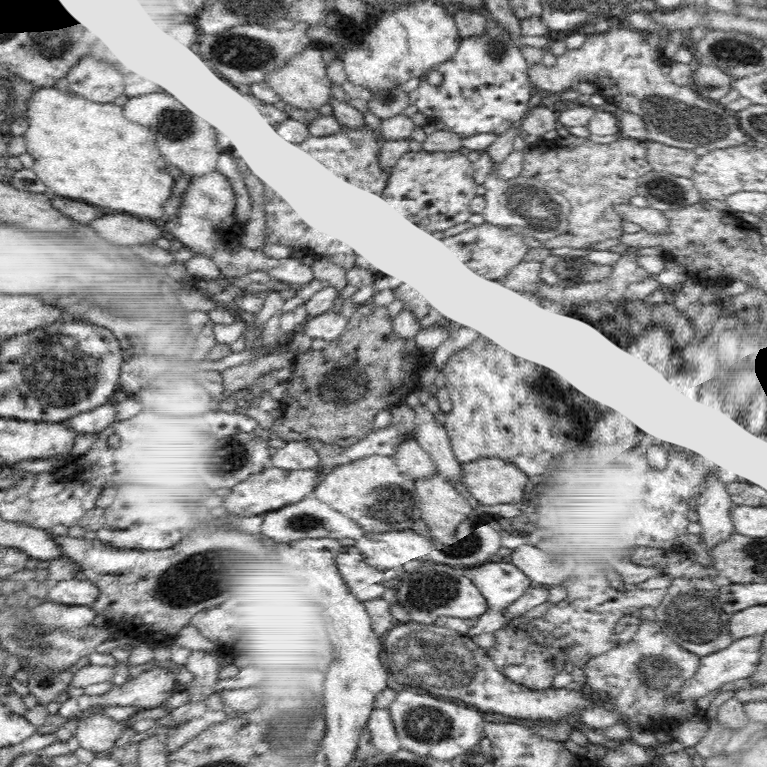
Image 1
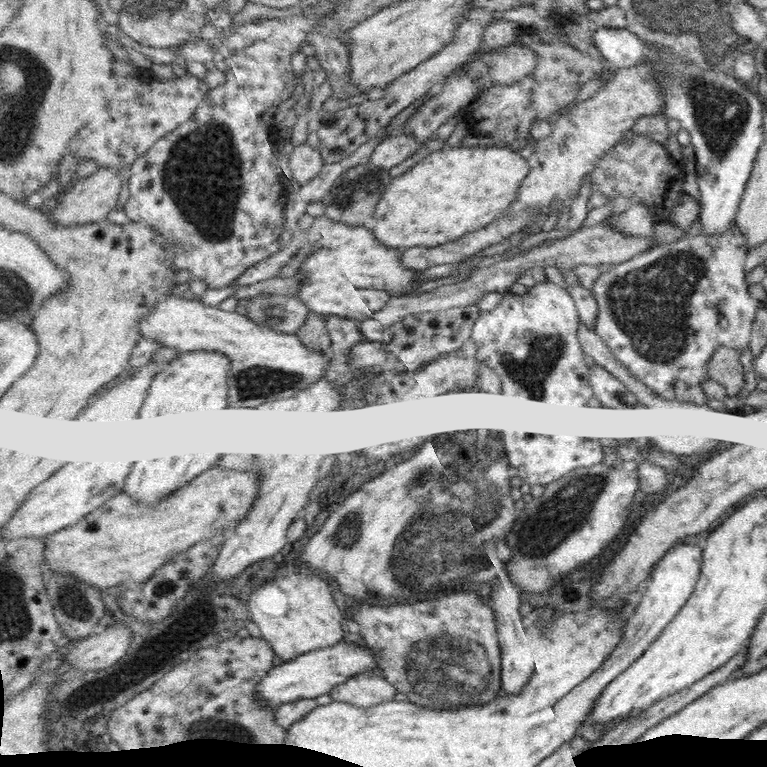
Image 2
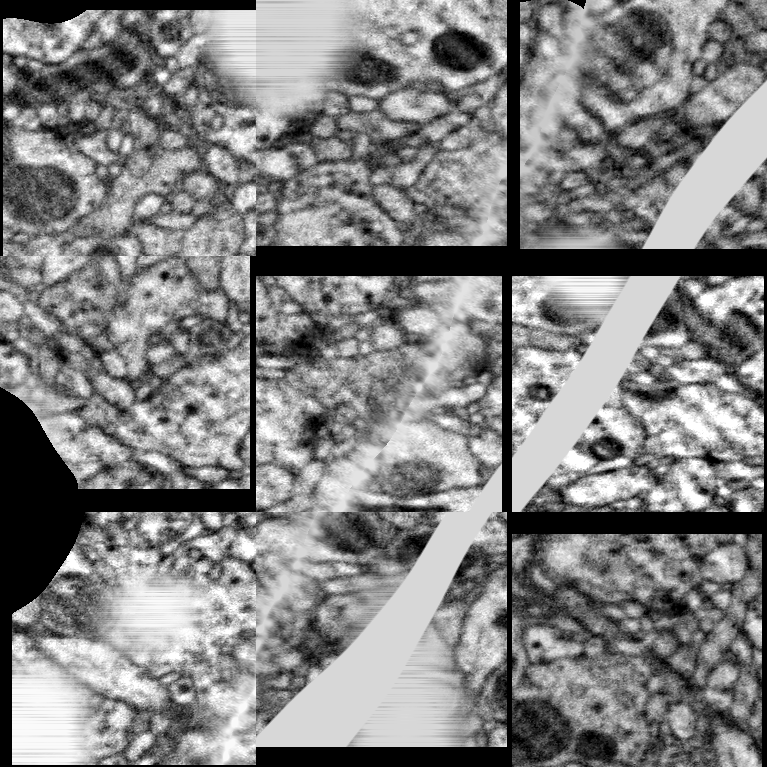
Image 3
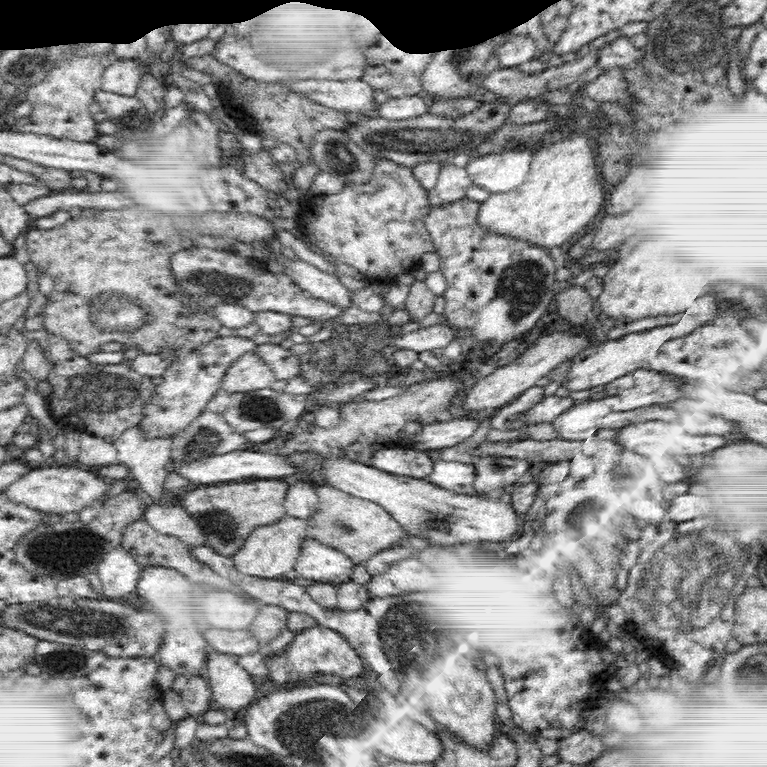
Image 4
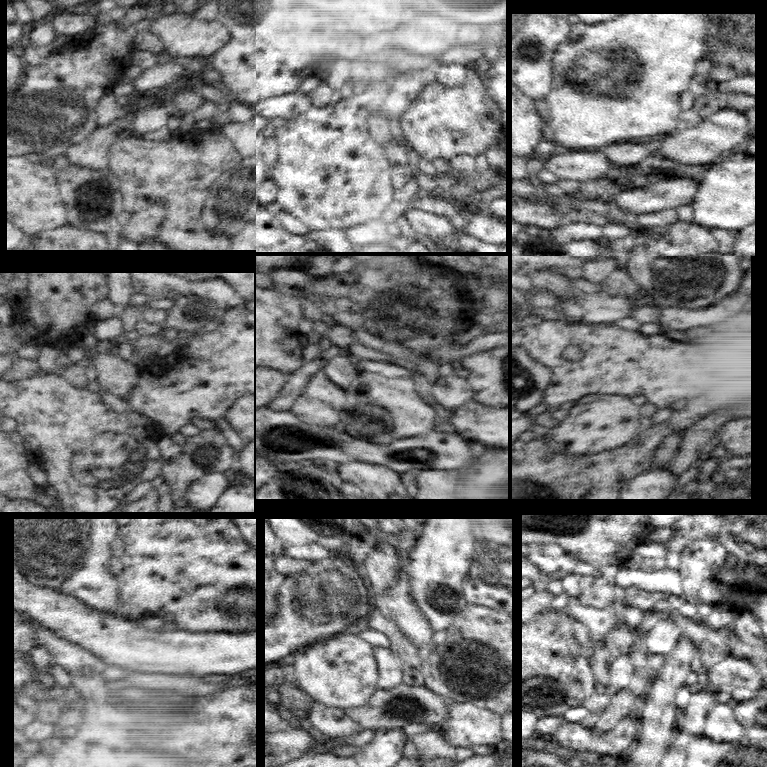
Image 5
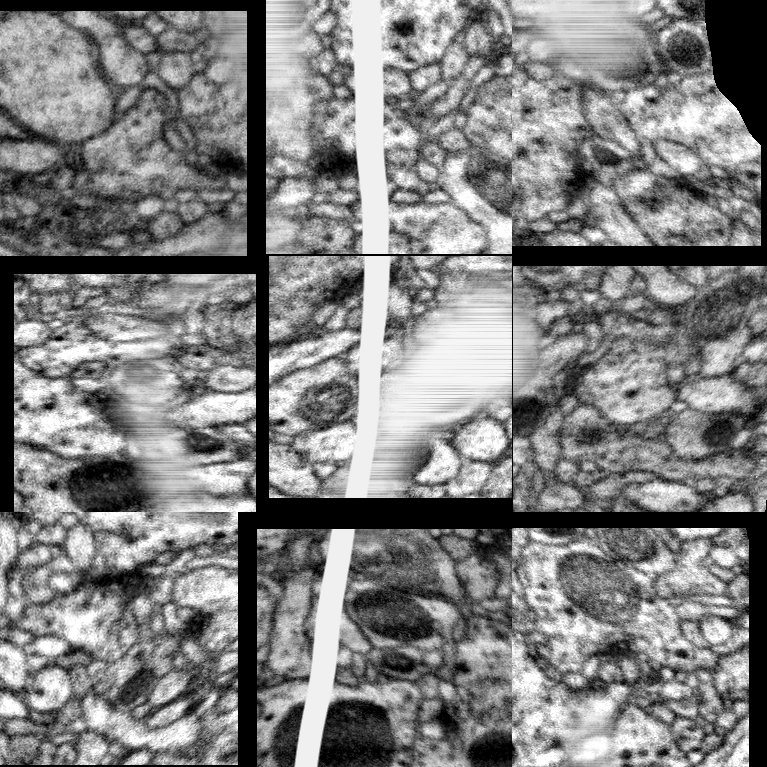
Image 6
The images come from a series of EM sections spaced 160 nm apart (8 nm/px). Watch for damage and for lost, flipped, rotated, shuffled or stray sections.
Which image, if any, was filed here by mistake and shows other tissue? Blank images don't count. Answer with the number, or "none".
2

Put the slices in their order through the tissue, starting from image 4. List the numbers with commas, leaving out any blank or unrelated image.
4, 6, 1, 5, 3

